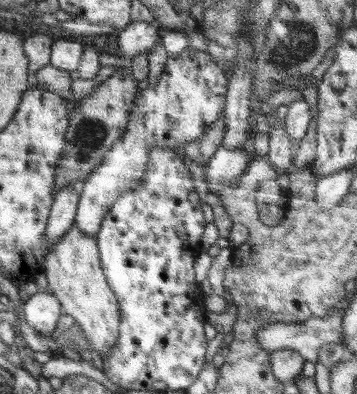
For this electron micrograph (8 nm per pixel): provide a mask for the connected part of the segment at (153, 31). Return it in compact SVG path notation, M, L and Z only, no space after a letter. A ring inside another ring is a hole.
M130 22L130 24L117 31L117 56L128 56L133 57L137 54L148 54L149 50L155 46L155 44L160 40L162 31L156 27L156 25L147 22Z

